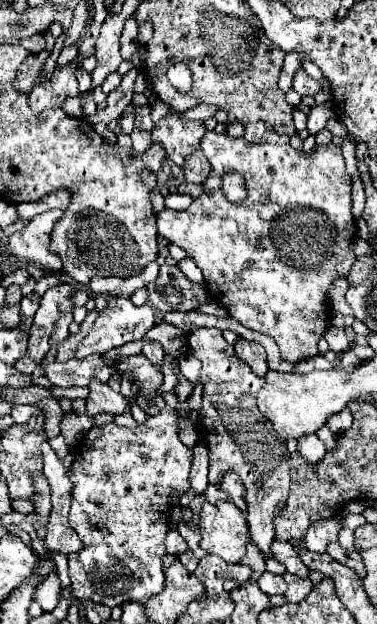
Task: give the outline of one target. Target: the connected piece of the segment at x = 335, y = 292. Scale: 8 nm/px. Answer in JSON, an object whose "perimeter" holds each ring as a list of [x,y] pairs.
{"perimeter":[[[337,278],[331,286],[329,286],[329,298],[333,304],[333,310],[343,314],[343,316],[353,316],[353,312],[349,310],[349,306],[345,304],[345,292],[347,292],[349,284],[345,278]]]}

